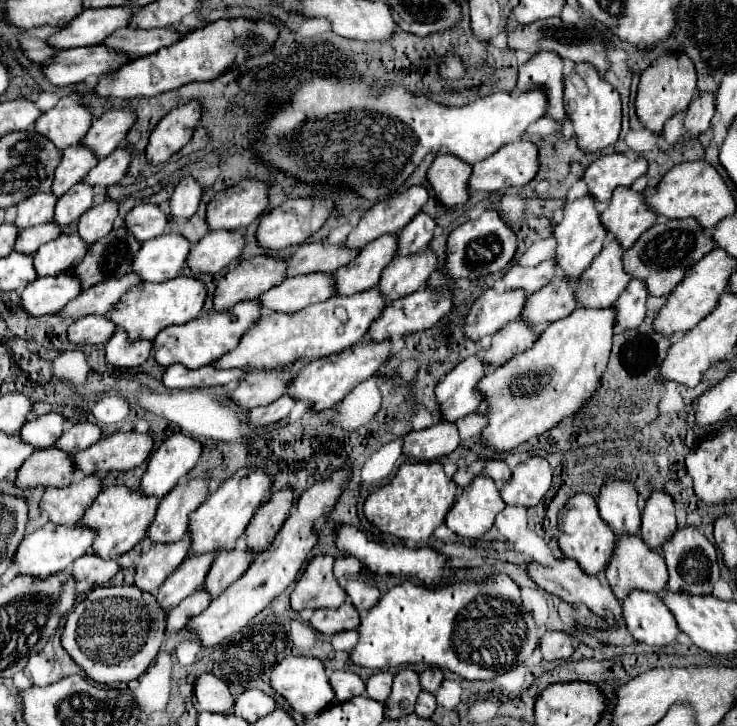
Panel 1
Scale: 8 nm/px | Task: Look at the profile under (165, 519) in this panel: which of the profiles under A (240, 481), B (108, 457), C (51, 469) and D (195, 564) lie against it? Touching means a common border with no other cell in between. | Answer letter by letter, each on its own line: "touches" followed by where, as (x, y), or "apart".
A: touches (193, 512)
B: apart
C: apart
D: apart

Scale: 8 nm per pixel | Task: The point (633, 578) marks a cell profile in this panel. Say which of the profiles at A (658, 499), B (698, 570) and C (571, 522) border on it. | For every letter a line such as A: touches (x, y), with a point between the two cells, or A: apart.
A: touches (646, 545)
B: touches (666, 569)
C: touches (610, 556)

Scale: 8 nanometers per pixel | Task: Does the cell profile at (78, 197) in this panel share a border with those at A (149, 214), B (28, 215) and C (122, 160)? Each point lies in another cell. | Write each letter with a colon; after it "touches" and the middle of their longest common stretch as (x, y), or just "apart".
A: apart
B: touches (54, 208)
C: touches (87, 184)

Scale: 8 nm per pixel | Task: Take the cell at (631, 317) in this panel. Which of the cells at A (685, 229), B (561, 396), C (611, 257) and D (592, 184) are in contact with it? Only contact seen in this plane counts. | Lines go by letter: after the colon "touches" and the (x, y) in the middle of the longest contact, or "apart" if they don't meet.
A: touches (643, 283)
B: touches (614, 317)
C: touches (621, 292)
D: apart

